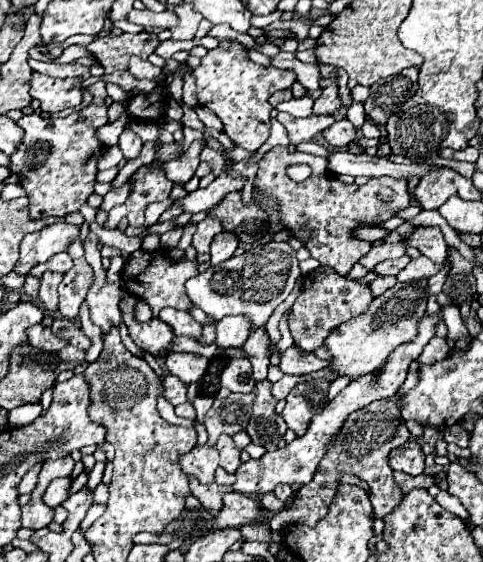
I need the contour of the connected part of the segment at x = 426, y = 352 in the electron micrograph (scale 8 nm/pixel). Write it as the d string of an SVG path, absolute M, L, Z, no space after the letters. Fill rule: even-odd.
M434 336L424 347L421 356L411 363L407 380L405 380L405 384L399 388L399 392L395 396L391 396L389 400L379 400L379 402L371 404L371 408L363 408L363 412L353 412L347 418L347 424L343 424L343 432L339 432L335 444L327 450L327 456L323 456L321 464L319 464L319 472L313 476L313 480L299 488L299 492L295 494L295 500L291 502L291 506L277 512L269 520L271 532L279 532L283 528L283 524L289 524L289 522L317 524L319 518L323 518L327 514L327 508L329 508L329 504L331 504L331 500L335 496L335 488L339 484L339 478L345 472L359 476L361 480L365 480L371 486L371 504L373 504L375 518L387 516L401 502L403 494L397 488L397 484L393 482L393 470L387 464L389 452L393 448L405 444L409 440L409 436L411 436L407 426L405 426L405 420L401 418L399 404L401 404L401 398L405 396L405 392L409 392L413 388L413 384L418 383L420 365L431 365L441 361L447 357L448 352L447 339Z

